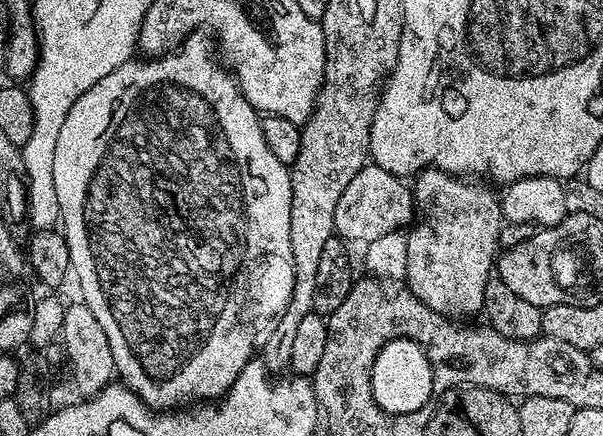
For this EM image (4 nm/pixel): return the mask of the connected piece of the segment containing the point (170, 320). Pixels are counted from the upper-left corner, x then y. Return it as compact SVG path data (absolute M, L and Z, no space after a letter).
M191 34L187 36L177 50L167 52L157 58L141 58L142 60L132 58L127 64L122 64L116 70L112 70L112 74L108 74L108 78L100 78L100 82L96 82L96 86L92 86L90 90L80 94L80 98L76 98L72 110L68 110L68 118L64 118L64 126L60 126L60 134L56 138L56 155L54 155L52 161L52 178L56 178L56 202L60 202L60 210L62 211L60 228L68 242L73 279L78 279L78 284L82 287L81 299L88 306L88 310L92 310L92 314L96 314L100 326L104 326L104 334L108 334L108 346L112 346L114 370L120 377L121 383L125 384L127 388L132 389L148 407L155 410L174 410L179 406L189 405L191 402L214 402L219 398L225 397L226 393L229 392L236 382L236 378L244 370L244 366L261 349L262 344L268 341L273 330L279 325L280 318L284 315L284 310L288 309L288 304L292 298L292 286L294 285L292 238L290 237L292 182L290 181L289 167L282 164L280 158L276 158L276 154L272 154L272 150L268 148L268 142L264 140L264 130L262 129L259 112L242 97L242 91L238 89L238 82L234 79L233 75L221 63L218 65L214 61L216 48L212 43L211 37L209 35L206 35L207 37L202 35L206 34Z

